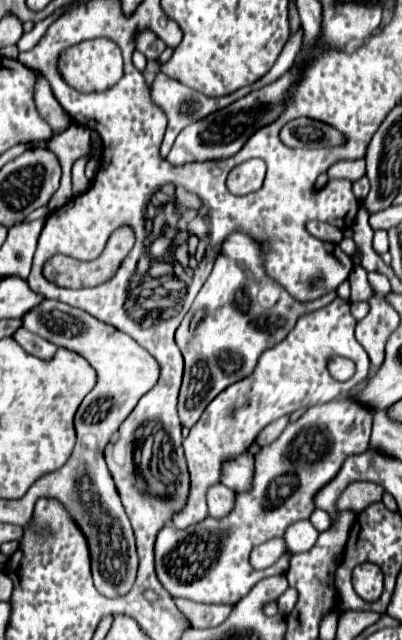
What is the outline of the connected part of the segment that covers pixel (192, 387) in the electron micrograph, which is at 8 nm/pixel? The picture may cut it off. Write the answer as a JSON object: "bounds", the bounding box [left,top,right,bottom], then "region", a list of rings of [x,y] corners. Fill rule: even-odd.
{"bounds":[175,233,336,427],"region":[[[230,233],[216,257],[214,269],[194,299],[190,311],[175,333],[184,357],[184,381],[178,397],[178,415],[184,427],[192,427],[206,405],[228,385],[244,379],[256,367],[258,357],[280,343],[298,317],[326,307],[336,293],[330,291],[314,301],[296,301],[264,271],[262,243],[248,233]],[[270,287],[276,287],[270,291]],[[198,349],[198,351],[196,351]]]}

